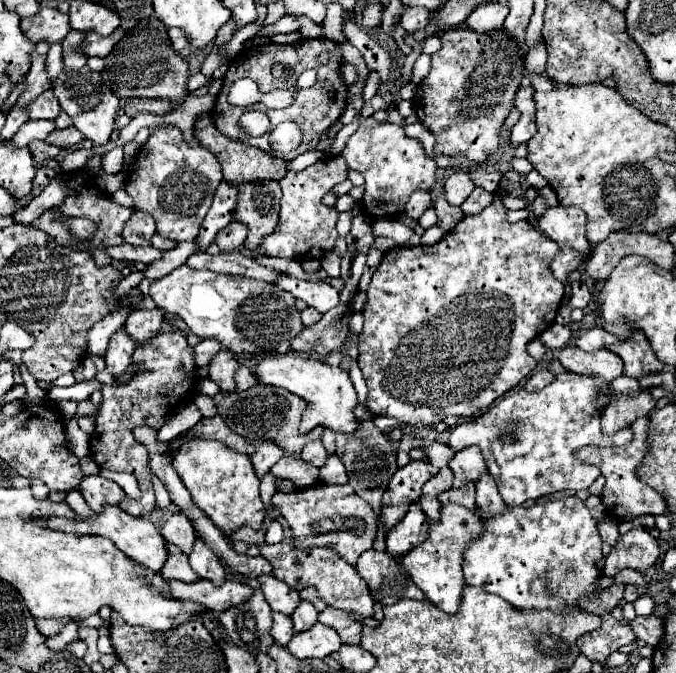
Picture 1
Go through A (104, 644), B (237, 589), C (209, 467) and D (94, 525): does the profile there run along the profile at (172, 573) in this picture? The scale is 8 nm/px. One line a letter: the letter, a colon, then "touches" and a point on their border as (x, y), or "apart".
A: apart
B: touches (184, 581)
C: apart
D: touches (167, 556)

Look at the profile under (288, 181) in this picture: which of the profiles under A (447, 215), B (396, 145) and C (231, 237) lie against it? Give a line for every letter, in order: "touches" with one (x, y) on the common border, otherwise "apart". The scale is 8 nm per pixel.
A: apart
B: touches (344, 160)
C: apart

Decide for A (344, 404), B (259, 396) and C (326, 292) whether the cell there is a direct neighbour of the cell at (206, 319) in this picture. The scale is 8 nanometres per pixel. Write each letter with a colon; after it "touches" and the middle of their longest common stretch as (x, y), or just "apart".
A: touches (277, 353)
B: apart
C: touches (285, 290)

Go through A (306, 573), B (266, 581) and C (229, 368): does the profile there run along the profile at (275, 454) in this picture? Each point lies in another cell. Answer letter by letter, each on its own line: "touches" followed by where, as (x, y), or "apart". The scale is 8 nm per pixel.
A: apart
B: apart
C: apart

